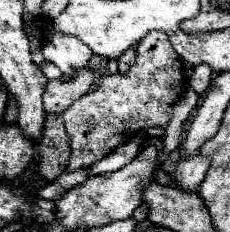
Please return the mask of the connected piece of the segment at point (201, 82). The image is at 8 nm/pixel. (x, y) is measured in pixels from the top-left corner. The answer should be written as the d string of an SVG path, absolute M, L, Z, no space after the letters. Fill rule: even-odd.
M199 65L197 69L193 69L193 75L189 79L189 87L197 93L197 95L203 95L209 85L211 85L211 79L213 79L213 71L209 69L209 65Z

